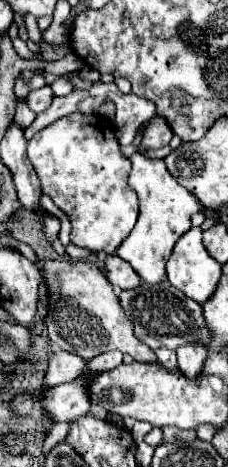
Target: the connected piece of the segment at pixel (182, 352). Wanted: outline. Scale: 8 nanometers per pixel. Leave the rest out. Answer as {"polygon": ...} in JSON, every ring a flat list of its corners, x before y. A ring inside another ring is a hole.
{"polygon":[[190,342,176,348,176,354,178,354,178,368,184,370,184,374,188,374,190,378,196,378,196,374,200,374,200,366,204,364,206,348,200,342]]}

